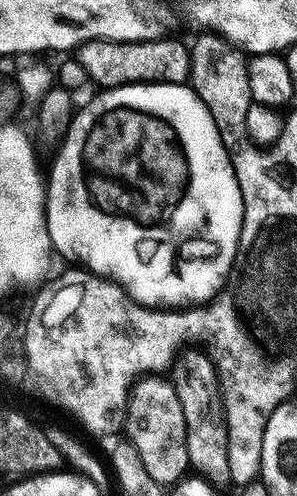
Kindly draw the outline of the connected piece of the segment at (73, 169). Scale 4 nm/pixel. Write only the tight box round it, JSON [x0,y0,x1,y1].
[45,83,243,307]

